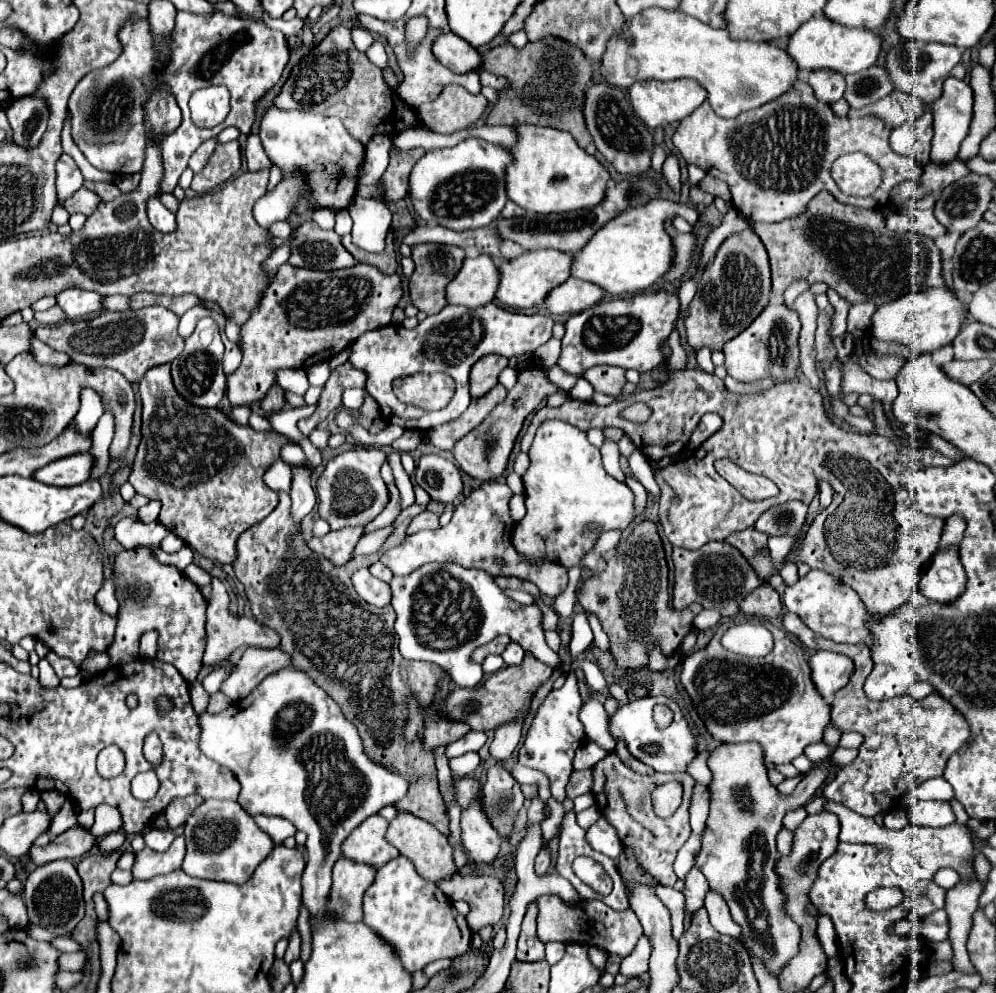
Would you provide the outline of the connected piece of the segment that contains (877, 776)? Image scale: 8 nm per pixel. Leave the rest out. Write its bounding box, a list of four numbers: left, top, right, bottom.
[822,644,970,816]

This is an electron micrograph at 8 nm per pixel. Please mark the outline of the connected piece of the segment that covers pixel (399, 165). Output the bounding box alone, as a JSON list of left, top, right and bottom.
[378,148,426,200]

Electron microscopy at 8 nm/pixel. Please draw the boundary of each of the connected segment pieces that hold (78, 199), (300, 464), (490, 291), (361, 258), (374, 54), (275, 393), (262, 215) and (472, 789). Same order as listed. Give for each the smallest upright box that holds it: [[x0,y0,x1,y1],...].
[[64,188,102,216],[282,446,306,468],[446,254,500,308],[342,232,398,274],[366,42,388,70],[261,384,285,413],[254,172,306,226],[456,778,480,808]]

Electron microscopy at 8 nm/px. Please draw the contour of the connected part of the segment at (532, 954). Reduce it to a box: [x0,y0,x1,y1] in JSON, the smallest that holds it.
[516,902,544,962]

